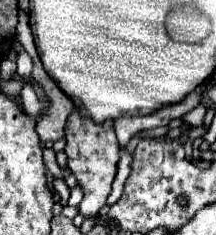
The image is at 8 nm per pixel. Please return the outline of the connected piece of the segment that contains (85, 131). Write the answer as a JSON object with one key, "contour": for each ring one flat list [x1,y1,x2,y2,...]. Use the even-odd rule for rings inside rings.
{"contour":[[74,109,74,113,68,117,68,123,66,123,64,151,68,155,68,167,84,191,84,199,78,205,80,215,92,217,100,211,102,205,106,205,106,199,112,189,112,181,116,177,118,161,120,161,120,147,114,133,114,121,104,121,102,125,94,125,92,121,84,119,78,109]]}

